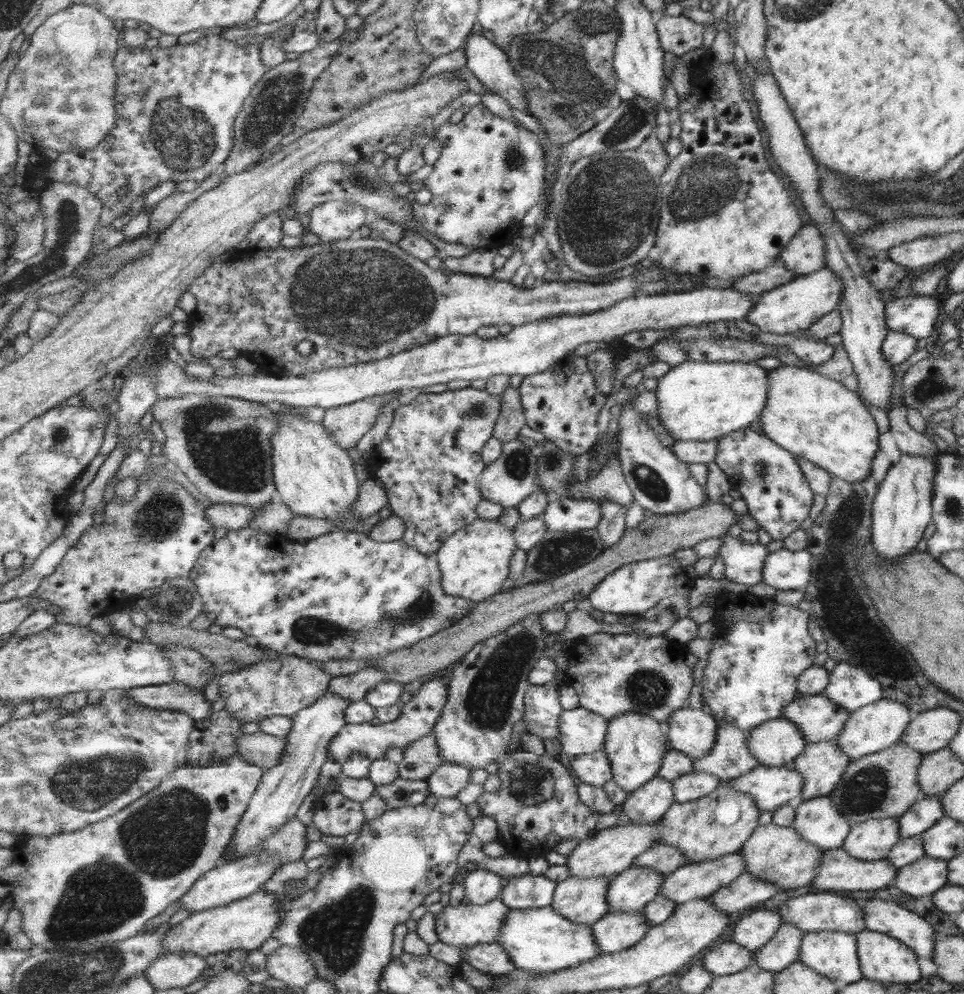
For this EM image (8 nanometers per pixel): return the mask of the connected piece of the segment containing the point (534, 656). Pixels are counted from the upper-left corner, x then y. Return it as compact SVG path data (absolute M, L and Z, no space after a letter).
M541 614L529 615L505 632L475 645L475 648L459 661L459 666L454 668L448 682L449 697L443 709L443 716L434 728L443 762L484 769L493 760L500 761L506 756L509 742L513 734L516 734L513 726L525 718L525 698L527 690L532 685L529 674L545 656L548 635Z

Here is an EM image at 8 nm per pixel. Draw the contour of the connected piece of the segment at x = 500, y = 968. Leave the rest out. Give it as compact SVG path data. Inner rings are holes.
M497 942L468 947L461 957L471 967L491 976L509 975L519 969L507 949Z

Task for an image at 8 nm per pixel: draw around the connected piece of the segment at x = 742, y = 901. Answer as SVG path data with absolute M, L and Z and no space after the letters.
M745 872L739 874L739 877L729 882L727 886L721 886L705 897L715 907L719 907L719 911L729 915L729 924L727 924L727 930L729 930L729 928L734 928L732 918L737 922L739 918L747 916L758 902L765 902L777 892L779 892L779 887L775 883L769 883Z

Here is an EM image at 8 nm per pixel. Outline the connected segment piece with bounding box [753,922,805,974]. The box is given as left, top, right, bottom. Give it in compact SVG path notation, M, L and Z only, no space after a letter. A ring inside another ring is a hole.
M782 922L773 938L753 952L756 966L775 974L796 962L804 933L793 924Z

